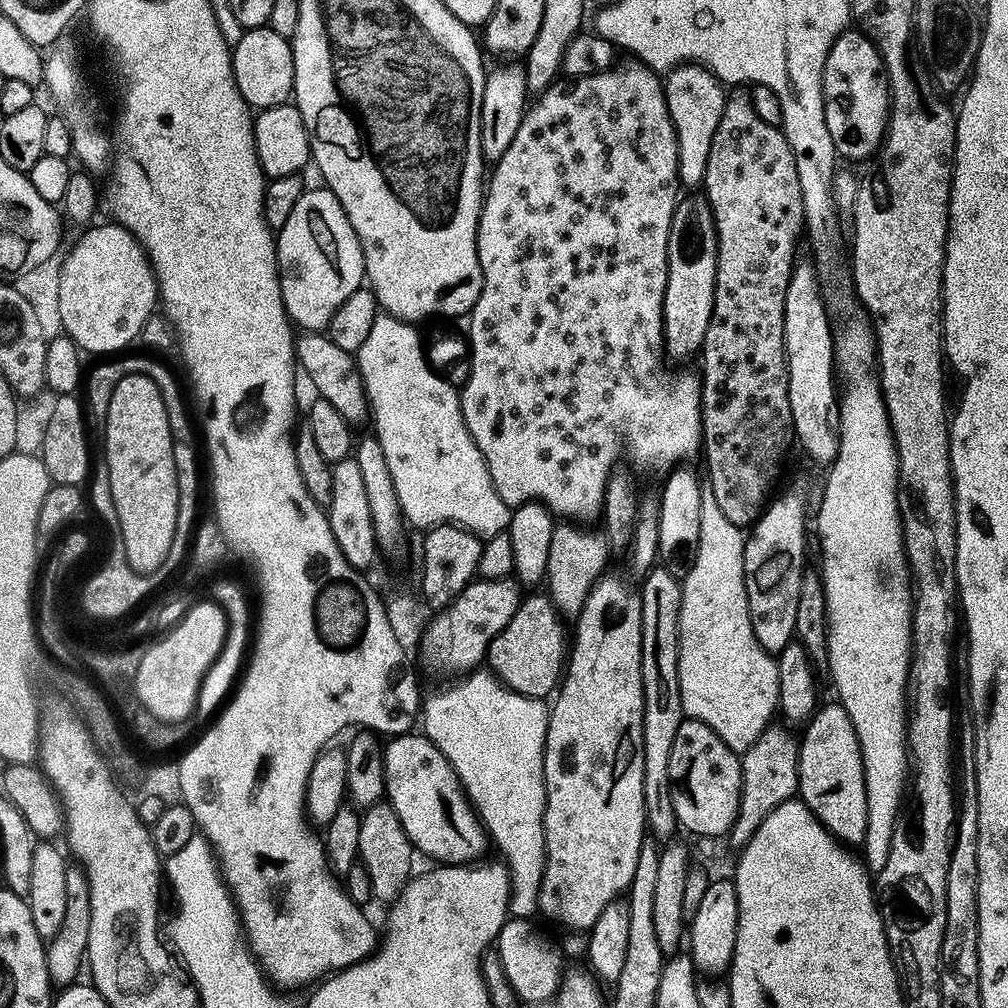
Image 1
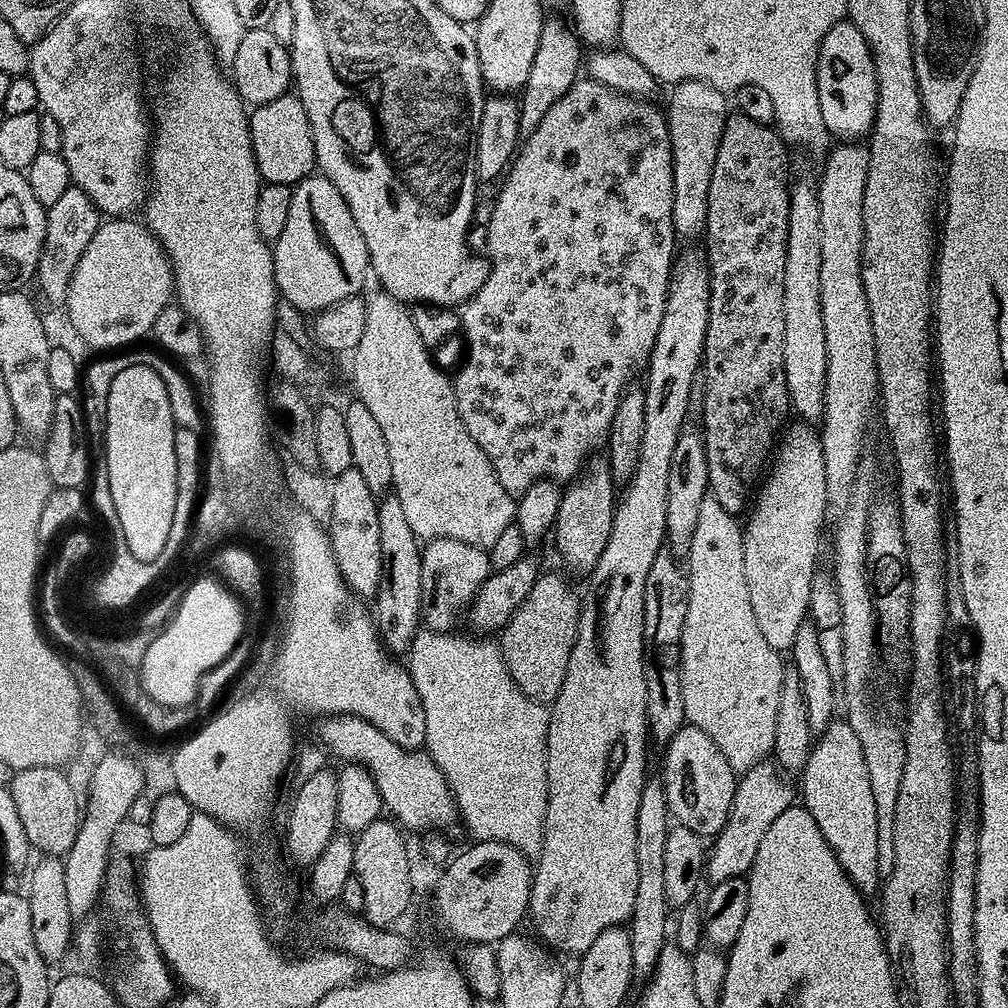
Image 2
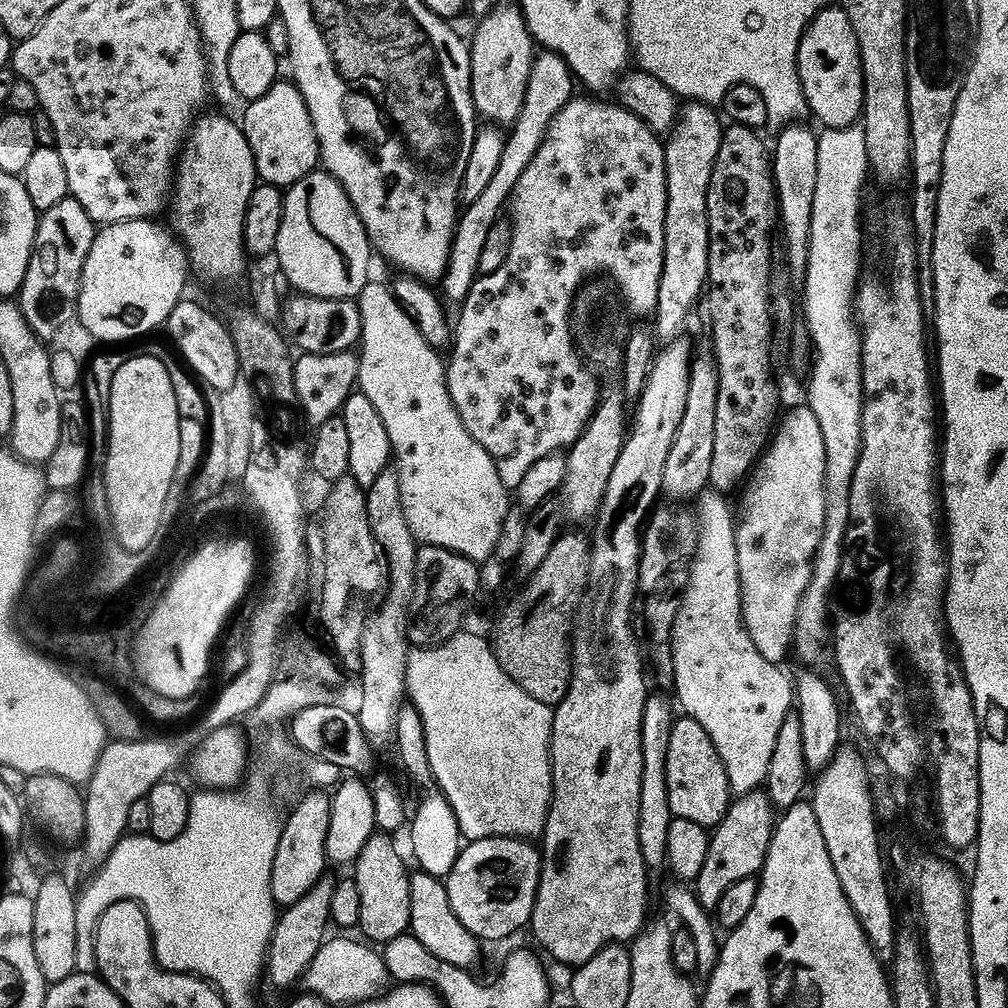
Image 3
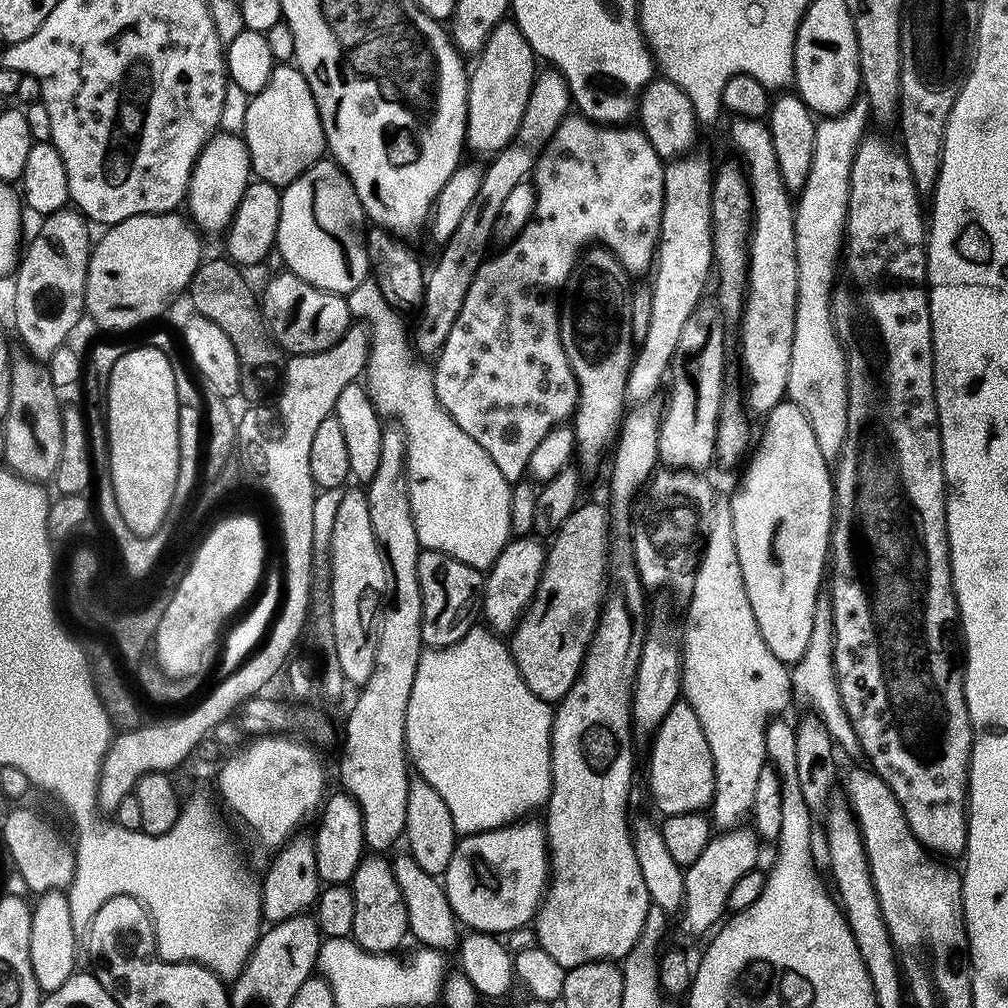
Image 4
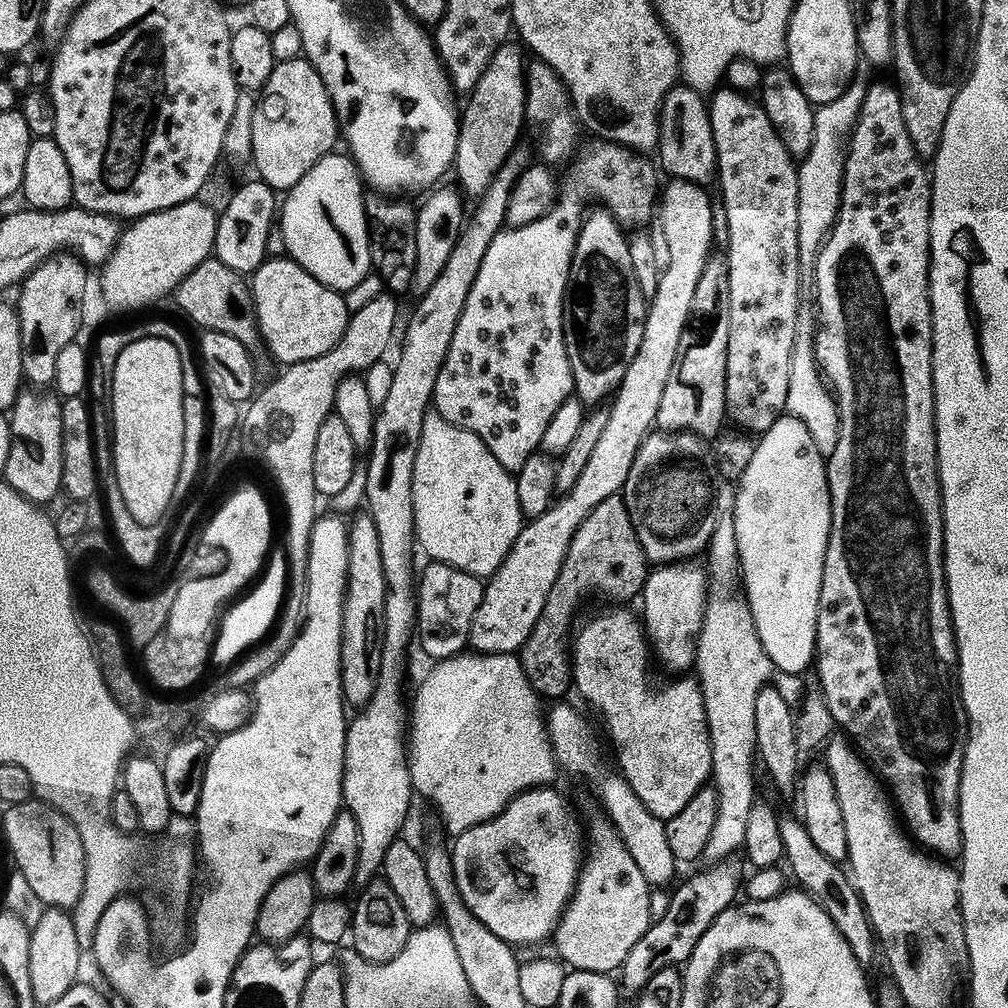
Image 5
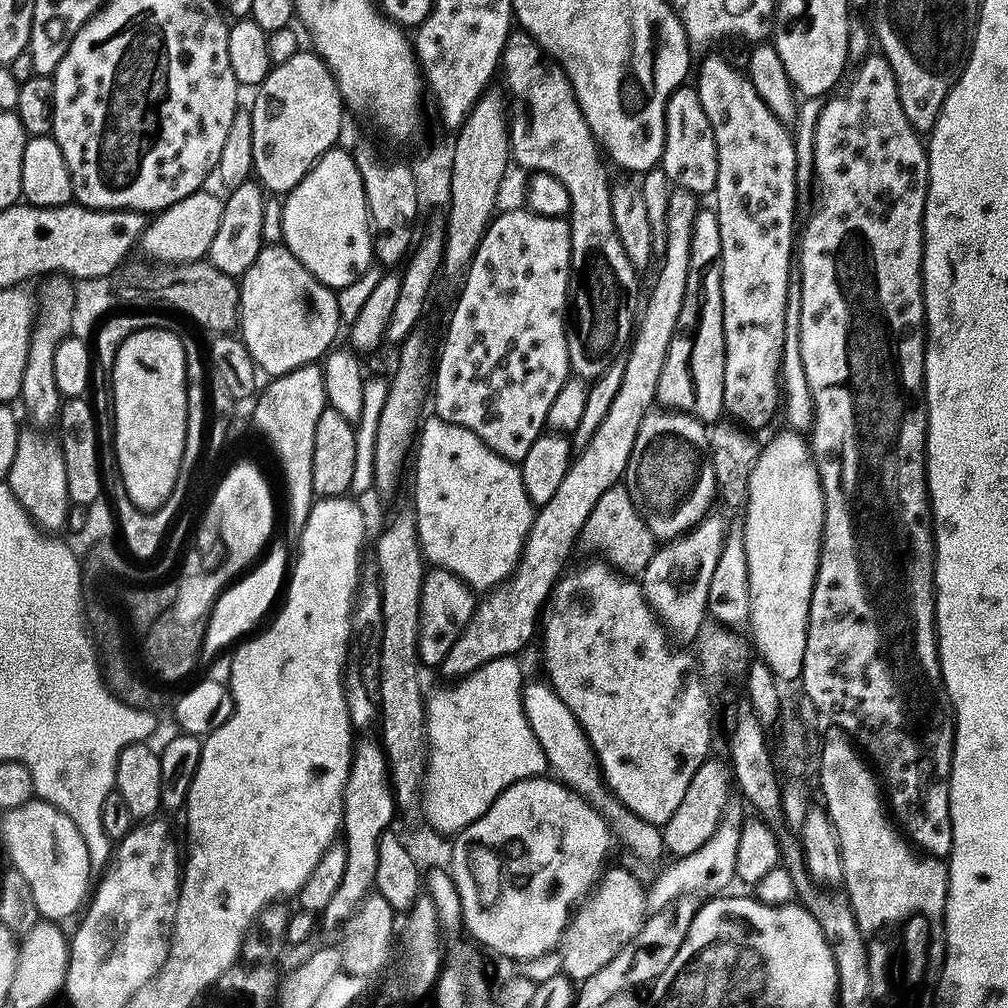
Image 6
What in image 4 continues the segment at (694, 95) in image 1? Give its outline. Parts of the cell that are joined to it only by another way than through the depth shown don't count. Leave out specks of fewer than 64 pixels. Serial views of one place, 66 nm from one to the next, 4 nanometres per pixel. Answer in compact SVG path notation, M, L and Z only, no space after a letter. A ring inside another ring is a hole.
M699 150L693 151L691 154L685 154L669 163L664 170L664 201L662 202L662 222L660 223L660 242L656 250L656 259L654 261L654 273L656 277L651 277L650 283L653 290L653 309L650 315L650 328L647 331L646 340L639 344L635 349L632 357L632 369L628 372L628 392L627 399L632 402L648 402L653 399L652 395L656 390L661 388L665 378L669 375L672 355L676 353L678 346L678 338L682 335L682 326L686 326L686 318L690 318L690 314L701 303L704 292L704 283L709 283L710 273L713 271L712 262L712 177L714 175L714 163L704 152Z

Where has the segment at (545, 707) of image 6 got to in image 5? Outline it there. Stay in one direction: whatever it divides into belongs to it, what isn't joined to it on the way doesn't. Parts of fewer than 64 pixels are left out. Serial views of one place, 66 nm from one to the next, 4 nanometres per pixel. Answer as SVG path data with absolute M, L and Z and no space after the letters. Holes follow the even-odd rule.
M564 702L553 703L556 705L546 712L548 739L552 742L552 753L556 755L557 765L563 771L565 768L570 775L577 776L600 799L600 804L604 807L603 815L622 838L626 850L630 850L630 858L634 858L634 863L637 864L638 870L642 870L646 882L650 886L668 886L664 885L668 883L671 885L677 879L678 861L670 850L664 821L650 814L650 810L642 806L642 798L638 798L638 794L630 790L619 771L609 761L609 765L604 761L600 744L596 741L587 718L578 709L560 703Z

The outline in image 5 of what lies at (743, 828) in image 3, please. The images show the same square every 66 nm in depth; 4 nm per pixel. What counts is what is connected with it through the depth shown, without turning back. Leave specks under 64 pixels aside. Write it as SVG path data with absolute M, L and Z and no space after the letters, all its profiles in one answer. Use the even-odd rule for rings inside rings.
M725 858L707 865L705 872L696 872L689 880L681 879L668 897L666 915L649 925L649 928L634 944L620 967L621 983L628 988L639 989L652 978L658 970L668 966L680 966L688 960L697 945L698 939L706 932L710 922L737 899L736 891L742 888L742 875L736 864ZM681 883L681 884L680 884ZM680 884L680 885L679 885ZM736 896L736 897L735 897Z

